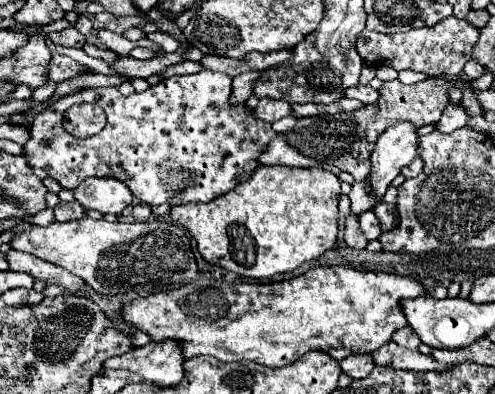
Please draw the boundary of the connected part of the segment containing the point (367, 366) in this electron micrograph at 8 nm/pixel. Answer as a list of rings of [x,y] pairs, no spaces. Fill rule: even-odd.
[[[350,354],[348,358],[340,360],[340,368],[352,378],[366,378],[372,372],[374,362],[370,354]]]

